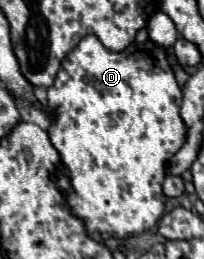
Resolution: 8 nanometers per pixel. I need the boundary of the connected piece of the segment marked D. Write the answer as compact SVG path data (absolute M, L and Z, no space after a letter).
M85 36L79 46L75 50L71 50L59 72L57 72L57 78L53 82L53 86L47 90L47 106L45 106L45 112L47 112L47 118L49 118L49 138L51 138L51 144L55 146L55 150L59 152L59 164L61 164L61 170L67 170L67 176L69 176L69 184L71 188L69 190L61 190L71 212L83 220L85 224L85 232L89 238L97 240L97 242L105 242L109 238L119 238L119 240L125 240L129 236L135 236L137 230L147 232L151 230L153 226L157 226L157 220L163 216L165 212L165 194L161 190L161 184L165 180L165 164L181 150L181 146L185 144L185 122L181 120L181 86L177 84L175 76L173 76L173 70L169 66L169 60L167 60L167 50L155 46L151 40L147 40L145 44L137 44L133 42L127 50L123 52L111 52L107 50L99 38L95 36Z

